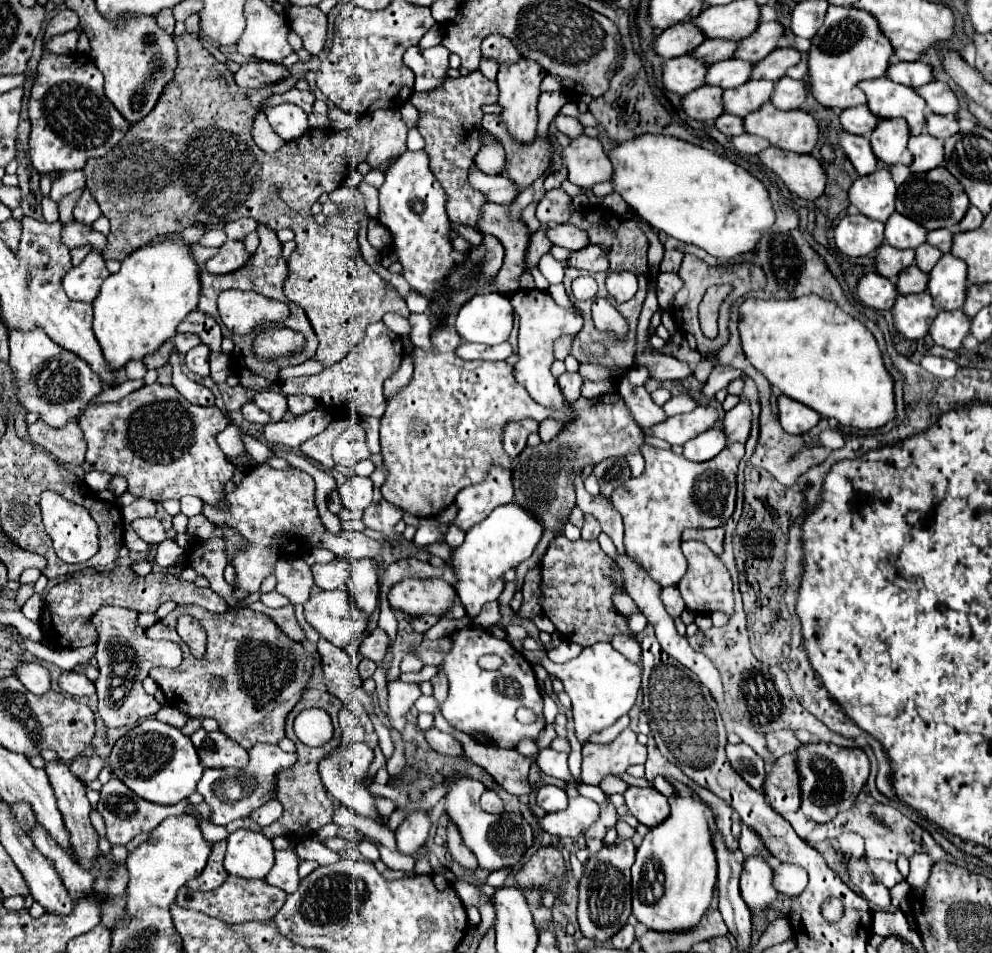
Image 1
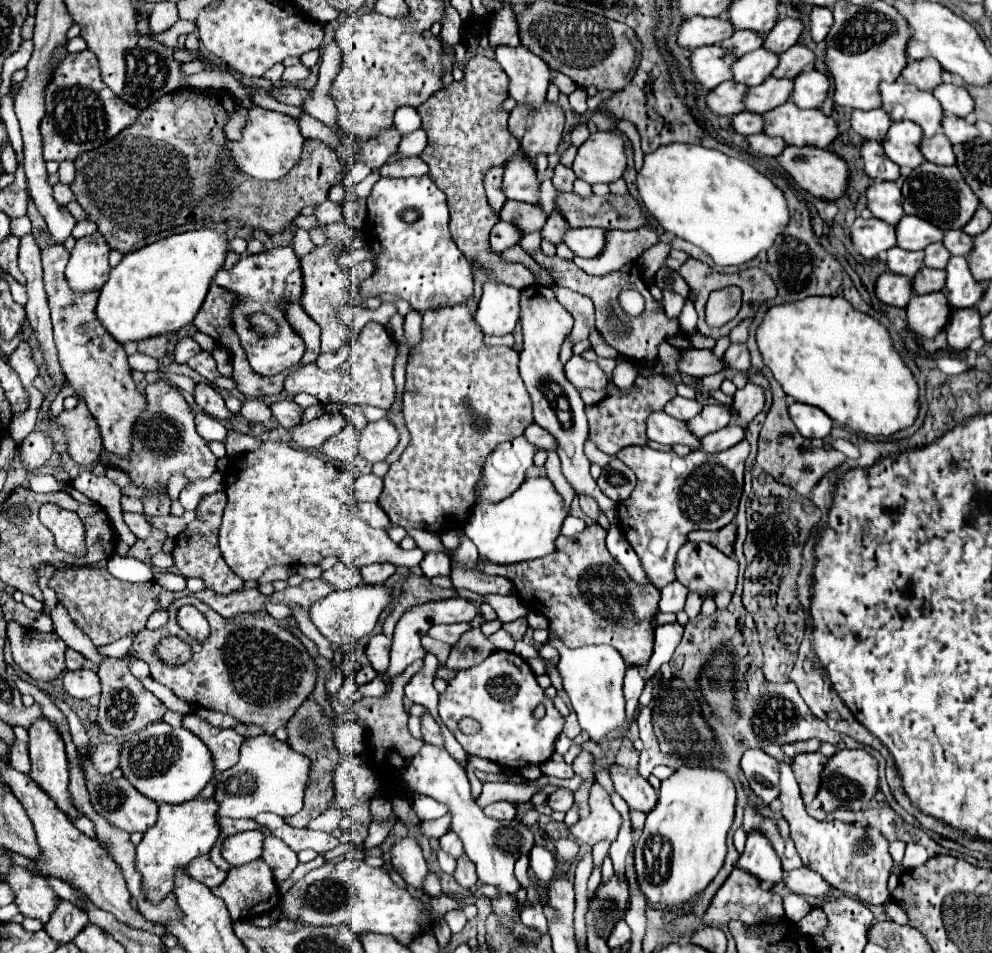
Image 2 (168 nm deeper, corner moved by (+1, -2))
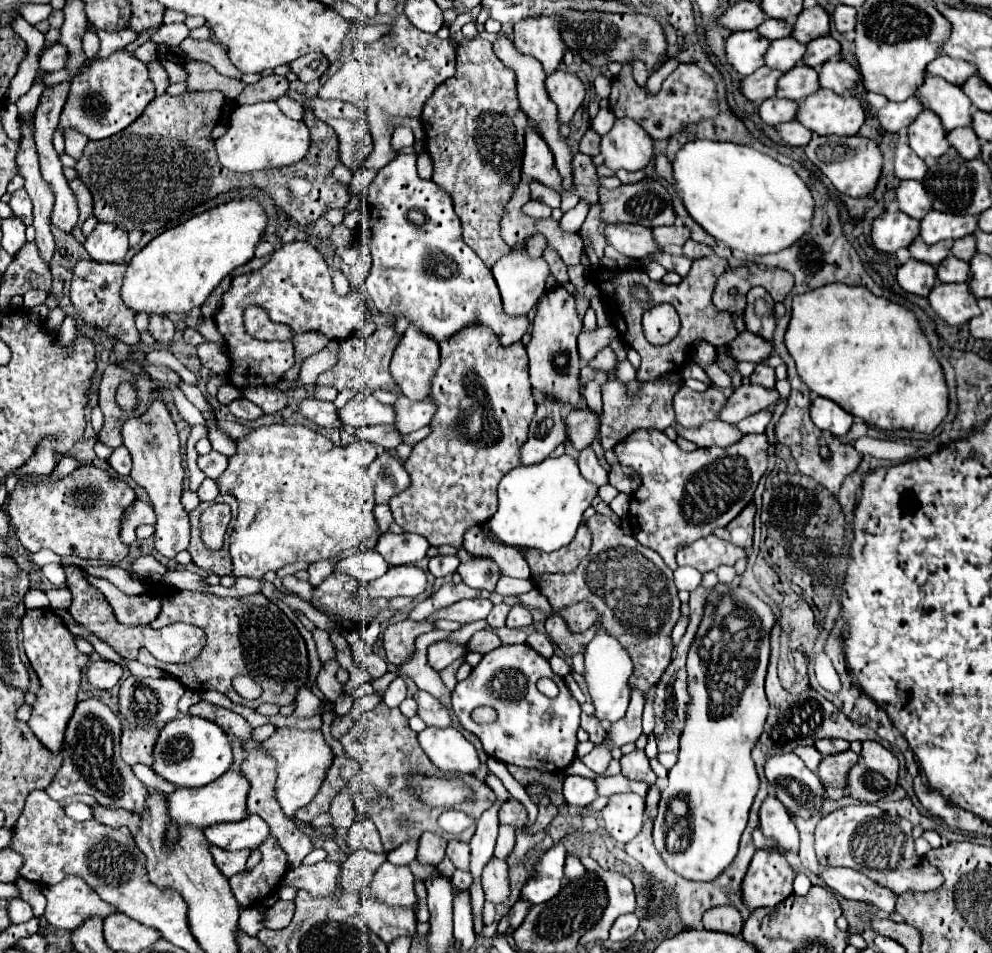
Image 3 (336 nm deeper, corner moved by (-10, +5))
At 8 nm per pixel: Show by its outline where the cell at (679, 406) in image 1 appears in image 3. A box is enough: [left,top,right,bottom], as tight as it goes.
[673,386,725,426]

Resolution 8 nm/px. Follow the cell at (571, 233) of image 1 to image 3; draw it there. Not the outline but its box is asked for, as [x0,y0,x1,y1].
[603,224,659,260]

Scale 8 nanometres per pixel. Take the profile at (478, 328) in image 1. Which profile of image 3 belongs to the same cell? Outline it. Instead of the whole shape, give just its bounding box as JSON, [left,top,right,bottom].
[491,246,549,316]

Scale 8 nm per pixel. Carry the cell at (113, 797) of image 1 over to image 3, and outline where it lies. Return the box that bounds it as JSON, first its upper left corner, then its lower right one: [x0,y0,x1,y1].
[47,700,149,814]

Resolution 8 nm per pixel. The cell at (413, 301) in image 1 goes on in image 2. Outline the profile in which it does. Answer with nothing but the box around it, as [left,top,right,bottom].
[404,311,422,351]

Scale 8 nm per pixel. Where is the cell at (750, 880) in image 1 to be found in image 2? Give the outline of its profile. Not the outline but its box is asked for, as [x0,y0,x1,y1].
[738,829,782,885]

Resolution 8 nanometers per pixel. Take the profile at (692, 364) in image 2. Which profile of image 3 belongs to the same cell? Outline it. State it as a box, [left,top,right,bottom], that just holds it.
[727,330,771,362]

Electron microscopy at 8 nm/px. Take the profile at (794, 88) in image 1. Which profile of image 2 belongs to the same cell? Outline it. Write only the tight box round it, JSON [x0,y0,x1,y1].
[790,71,830,107]

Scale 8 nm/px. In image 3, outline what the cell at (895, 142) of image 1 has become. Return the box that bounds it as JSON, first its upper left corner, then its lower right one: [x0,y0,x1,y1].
[907,110,949,160]

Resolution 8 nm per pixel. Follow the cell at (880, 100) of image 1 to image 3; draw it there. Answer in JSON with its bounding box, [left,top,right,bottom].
[915,76,975,132]

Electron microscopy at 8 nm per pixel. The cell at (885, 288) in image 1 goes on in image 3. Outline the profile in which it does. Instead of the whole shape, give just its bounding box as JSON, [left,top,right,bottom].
[897,258,937,298]

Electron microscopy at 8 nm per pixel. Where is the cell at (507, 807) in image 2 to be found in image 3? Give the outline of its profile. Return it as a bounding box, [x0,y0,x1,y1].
[499,798,527,828]

